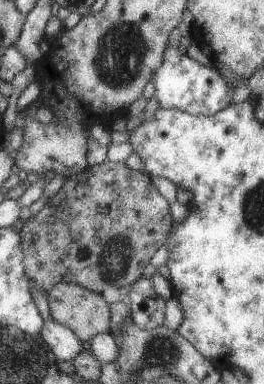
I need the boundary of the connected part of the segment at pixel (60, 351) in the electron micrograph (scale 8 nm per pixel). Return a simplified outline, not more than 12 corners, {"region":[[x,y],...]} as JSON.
{"region":[[50,318],[40,336],[58,361],[83,349],[68,327]]}

